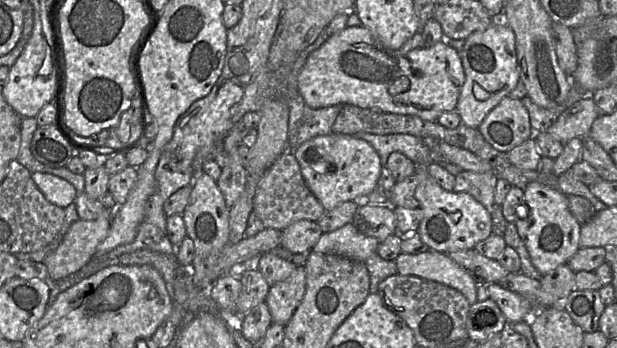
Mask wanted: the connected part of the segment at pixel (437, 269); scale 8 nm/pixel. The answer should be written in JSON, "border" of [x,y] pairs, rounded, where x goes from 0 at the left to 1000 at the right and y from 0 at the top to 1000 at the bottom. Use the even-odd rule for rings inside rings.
{"border":[[[705,718],[679,730],[650,724],[640,750],[648,790],[669,790],[721,816],[746,836],[762,876],[773,865],[770,805],[726,727]]]}

